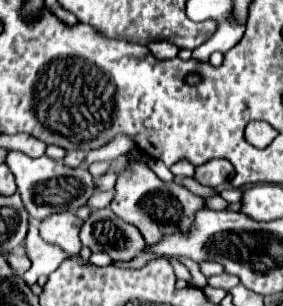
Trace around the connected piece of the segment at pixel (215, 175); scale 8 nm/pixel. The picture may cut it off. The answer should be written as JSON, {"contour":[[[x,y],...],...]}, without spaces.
{"contour":[[[212,159],[212,161],[196,167],[194,179],[200,185],[216,189],[216,187],[224,185],[226,181],[230,181],[232,175],[234,175],[234,167],[232,167],[232,163],[228,163],[228,159]]]}

